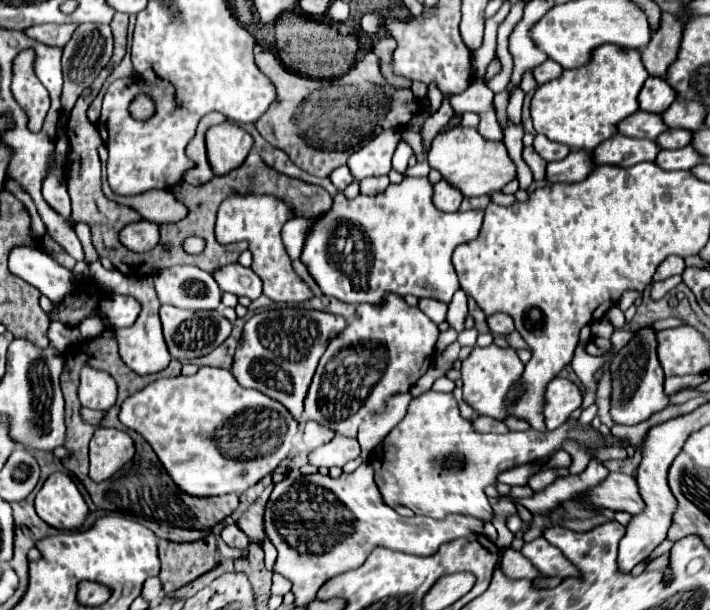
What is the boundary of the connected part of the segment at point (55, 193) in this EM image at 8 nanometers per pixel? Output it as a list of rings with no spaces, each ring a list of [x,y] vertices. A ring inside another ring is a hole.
[[[47,173],[43,183],[41,183],[41,193],[43,193],[43,199],[47,201],[48,205],[57,213],[64,216],[68,224],[74,228],[75,223],[70,219],[71,201],[69,193],[67,193],[65,179],[61,175]]]

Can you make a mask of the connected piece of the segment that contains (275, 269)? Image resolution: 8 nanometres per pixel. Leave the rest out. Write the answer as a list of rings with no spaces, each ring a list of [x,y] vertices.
[[[235,193],[235,195],[229,195],[223,201],[223,205],[219,207],[217,225],[215,225],[215,237],[219,243],[223,243],[223,245],[235,243],[235,241],[249,243],[249,251],[253,253],[251,269],[261,277],[263,293],[269,299],[281,301],[281,303],[303,303],[313,297],[313,291],[309,289],[309,285],[297,273],[293,273],[291,259],[283,247],[281,229],[293,217],[295,217],[293,207],[279,197],[255,195],[255,193],[253,195]]]

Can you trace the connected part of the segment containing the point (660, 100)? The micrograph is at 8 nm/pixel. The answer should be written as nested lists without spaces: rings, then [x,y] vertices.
[[[649,75],[639,93],[639,109],[649,113],[663,113],[675,99],[677,93],[673,93],[673,87],[667,85],[665,77]]]

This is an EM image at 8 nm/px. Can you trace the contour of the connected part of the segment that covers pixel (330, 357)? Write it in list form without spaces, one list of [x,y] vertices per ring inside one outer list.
[[[387,295],[383,305],[357,305],[355,319],[329,343],[323,353],[309,393],[305,397],[305,417],[333,429],[345,437],[355,437],[363,417],[383,411],[385,403],[395,393],[407,393],[411,385],[425,375],[433,361],[439,327],[419,309],[403,301],[403,297]]]

